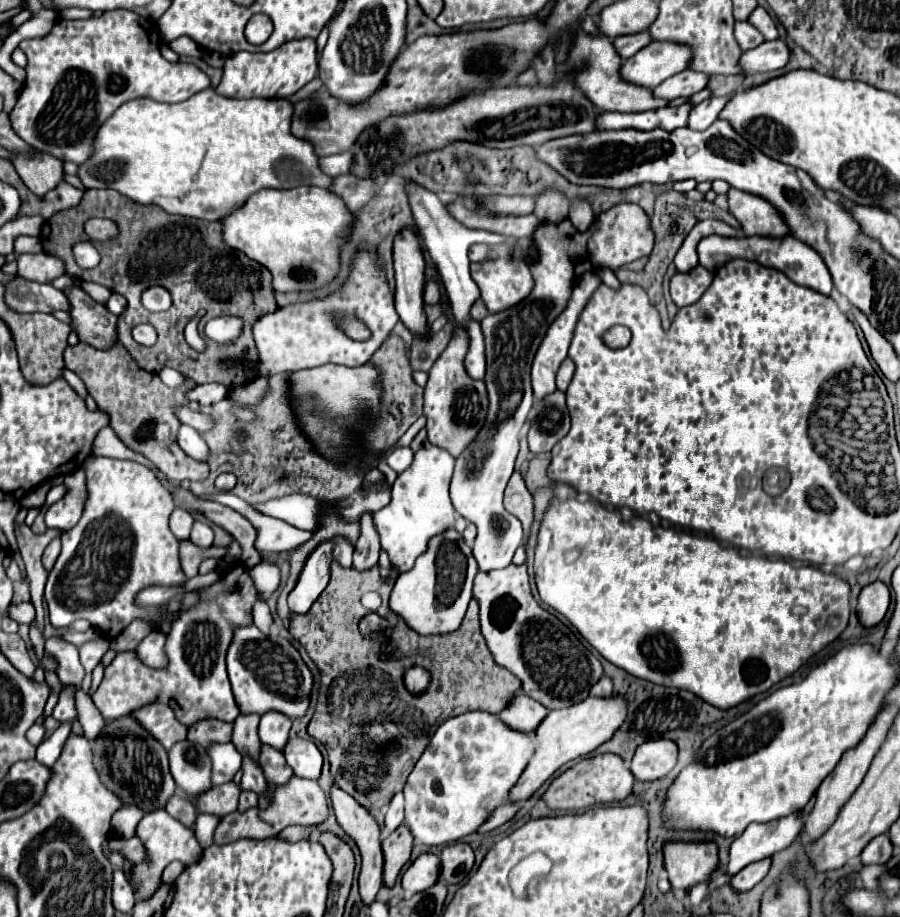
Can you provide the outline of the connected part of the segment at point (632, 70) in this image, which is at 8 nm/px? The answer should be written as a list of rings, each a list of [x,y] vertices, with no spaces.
[[[668,41],[650,43],[636,55],[624,59],[620,67],[620,77],[632,85],[654,89],[664,79],[684,71],[692,53],[684,45],[672,45]]]

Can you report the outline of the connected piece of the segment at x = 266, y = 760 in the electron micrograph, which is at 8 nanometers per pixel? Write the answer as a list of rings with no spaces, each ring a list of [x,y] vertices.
[[[262,745],[258,761],[260,761],[260,767],[264,767],[264,775],[274,785],[282,785],[284,781],[288,781],[288,777],[292,777],[292,769],[286,765],[284,755],[278,749]]]

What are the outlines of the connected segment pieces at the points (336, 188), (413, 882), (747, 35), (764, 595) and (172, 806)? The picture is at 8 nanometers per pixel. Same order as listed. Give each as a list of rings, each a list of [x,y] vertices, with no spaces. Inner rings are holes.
[[[352,173],[348,175],[338,175],[332,183],[332,189],[336,195],[340,195],[344,199],[344,203],[348,205],[350,211],[360,211],[372,197],[376,197],[376,187],[374,187],[374,179],[362,179],[362,177],[354,177]]]
[[[424,853],[404,873],[402,887],[408,893],[420,893],[434,887],[438,877],[440,877],[440,857],[434,853]]]
[[[746,21],[734,23],[734,37],[736,37],[740,49],[752,49],[752,47],[756,47],[756,45],[760,45],[764,41],[760,37],[760,33]]]
[[[554,499],[552,507],[544,515],[540,533],[538,533],[538,545],[536,545],[536,559],[534,559],[534,575],[536,575],[536,587],[540,593],[540,599],[562,613],[578,631],[580,635],[594,647],[598,653],[614,663],[616,667],[632,673],[634,677],[644,677],[656,685],[664,687],[680,687],[696,693],[698,697],[704,697],[710,705],[716,705],[718,709],[732,709],[740,705],[742,701],[766,693],[770,687],[774,687],[778,681],[782,681],[786,675],[792,675],[798,667],[802,667],[812,655],[822,651],[828,643],[832,643],[848,625],[848,595],[850,585],[842,581],[834,573],[824,573],[814,565],[806,567],[794,567],[788,561],[782,559],[766,559],[766,557],[744,557],[738,555],[732,547],[720,547],[714,539],[696,537],[686,531],[676,531],[672,527],[652,527],[642,517],[632,517],[630,521],[620,521],[620,511],[612,511],[602,507],[600,503],[588,499],[586,503],[578,499],[560,501]],[[578,549],[578,555],[572,561],[566,561],[566,555],[570,551]]]
[[[176,793],[176,795],[168,801],[166,811],[168,811],[172,817],[176,817],[182,825],[194,827],[194,819],[196,819],[198,813],[196,813],[196,805],[194,805],[188,797]]]

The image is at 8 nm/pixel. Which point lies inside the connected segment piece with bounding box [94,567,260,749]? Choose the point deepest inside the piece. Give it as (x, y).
(195, 683)

